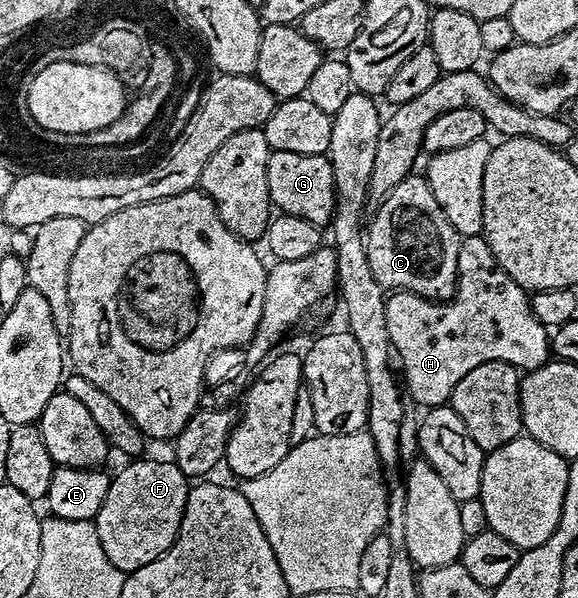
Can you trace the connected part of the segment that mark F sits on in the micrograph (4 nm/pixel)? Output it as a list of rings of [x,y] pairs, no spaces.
[[[133,459],[130,465],[125,465],[116,474],[112,474],[109,490],[107,491],[107,499],[103,499],[103,507],[99,507],[95,522],[97,524],[99,542],[103,545],[103,550],[106,552],[107,558],[126,575],[134,573],[139,567],[147,567],[147,563],[155,563],[155,559],[159,559],[159,555],[163,555],[171,547],[171,543],[175,543],[175,539],[179,535],[179,523],[183,519],[183,511],[187,503],[187,495],[191,488],[190,478],[183,475],[183,471],[179,471],[179,467],[173,464],[172,460],[165,461],[137,461],[141,459]]]

